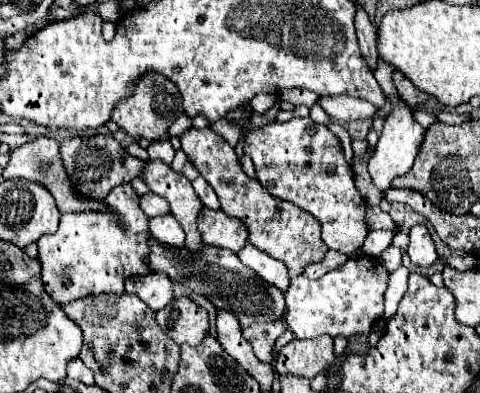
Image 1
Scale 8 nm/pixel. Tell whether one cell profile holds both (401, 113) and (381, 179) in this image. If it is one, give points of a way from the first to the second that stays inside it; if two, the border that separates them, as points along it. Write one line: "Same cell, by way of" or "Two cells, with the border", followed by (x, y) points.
Same cell, by way of (405, 123), (393, 150)

